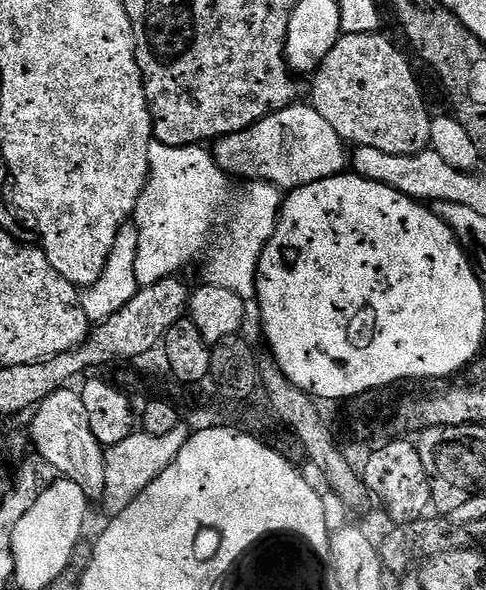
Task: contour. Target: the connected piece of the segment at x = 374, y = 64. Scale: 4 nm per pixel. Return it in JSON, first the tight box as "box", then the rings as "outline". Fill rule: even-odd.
{"box":[312,32,432,155],"outline":[[[380,32],[343,34],[312,75],[312,104],[316,112],[320,112],[320,116],[324,116],[328,124],[332,124],[332,128],[336,128],[342,141],[347,144],[377,148],[393,155],[415,155],[430,145],[432,114],[426,108],[418,80],[409,62],[382,35]]]}

